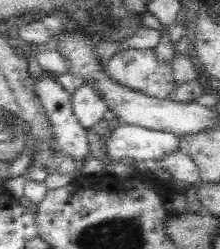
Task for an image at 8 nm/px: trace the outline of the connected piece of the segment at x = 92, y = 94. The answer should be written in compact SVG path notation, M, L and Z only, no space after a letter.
M79 83L79 89L72 95L74 115L87 131L93 129L107 111L107 106L99 98L95 90Z

